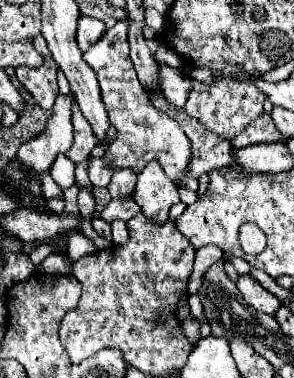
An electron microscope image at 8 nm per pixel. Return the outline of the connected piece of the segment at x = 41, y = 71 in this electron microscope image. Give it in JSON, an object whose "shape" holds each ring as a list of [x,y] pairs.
{"shape":[[[44,58],[44,64],[40,68],[28,68],[28,66],[16,68],[16,78],[26,86],[36,104],[44,110],[50,110],[54,106],[56,100],[54,96],[58,94],[56,70],[58,66],[52,58]]]}

